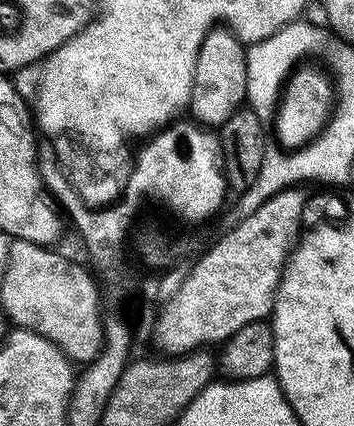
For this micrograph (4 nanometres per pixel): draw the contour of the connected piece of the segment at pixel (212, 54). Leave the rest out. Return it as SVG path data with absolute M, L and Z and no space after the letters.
M219 25L211 31L196 61L196 77L190 98L189 114L207 129L220 129L237 111L243 110L248 93L247 44L229 27Z

